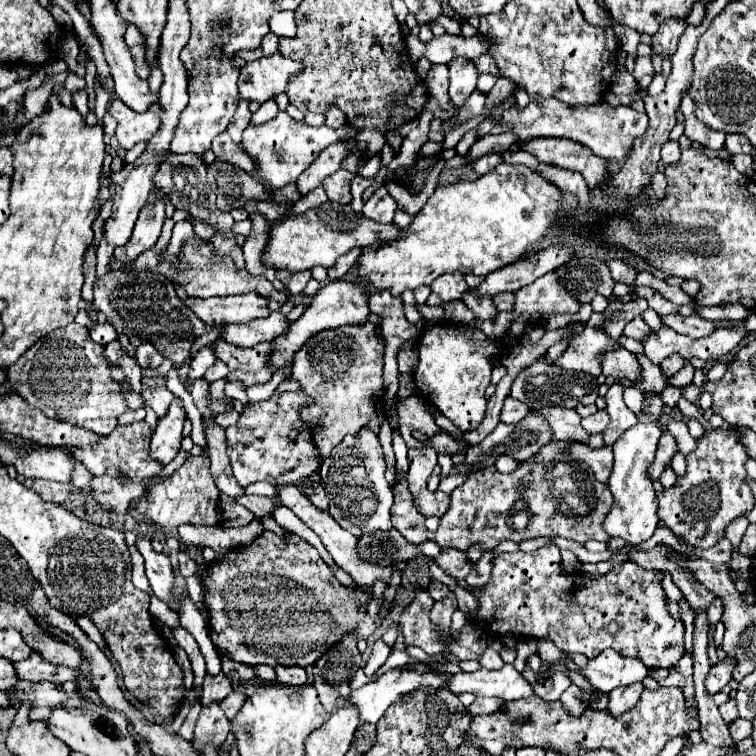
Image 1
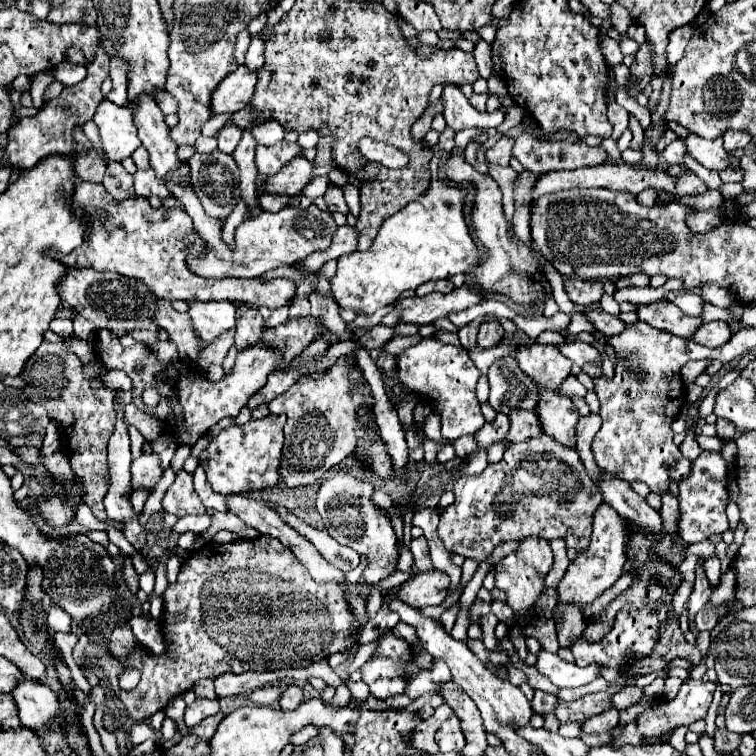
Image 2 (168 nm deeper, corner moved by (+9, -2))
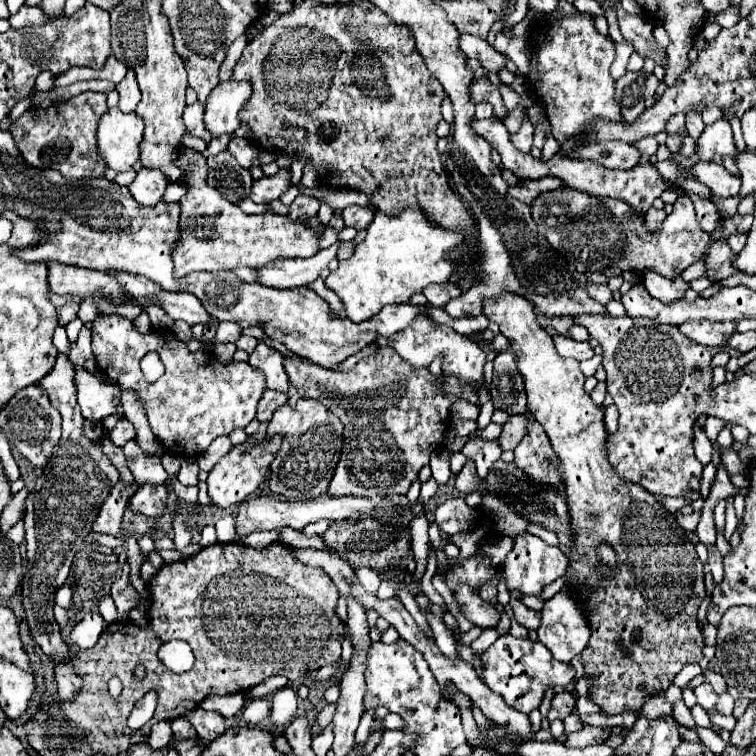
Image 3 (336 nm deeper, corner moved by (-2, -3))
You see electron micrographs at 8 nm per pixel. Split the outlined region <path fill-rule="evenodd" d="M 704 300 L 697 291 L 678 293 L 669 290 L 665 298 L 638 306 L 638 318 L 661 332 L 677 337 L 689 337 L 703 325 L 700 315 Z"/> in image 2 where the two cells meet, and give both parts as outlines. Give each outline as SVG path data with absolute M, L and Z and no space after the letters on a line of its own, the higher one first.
M669 290L668 292L666 291L665 298L679 309L682 309L685 315L699 317L702 314L705 302L697 291L678 293L675 290Z
M666 298L658 299L652 303L638 306L638 318L648 323L661 332L672 333L677 337L689 337L696 332L696 329L703 325L700 317L685 315L682 309L673 305Z

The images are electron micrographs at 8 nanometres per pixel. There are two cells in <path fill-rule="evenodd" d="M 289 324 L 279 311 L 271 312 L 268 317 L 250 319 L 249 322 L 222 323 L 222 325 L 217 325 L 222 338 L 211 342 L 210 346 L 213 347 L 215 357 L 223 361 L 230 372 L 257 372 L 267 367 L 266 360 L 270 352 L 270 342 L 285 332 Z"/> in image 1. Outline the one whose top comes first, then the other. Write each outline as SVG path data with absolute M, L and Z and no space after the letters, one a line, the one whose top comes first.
M273 311L268 317L250 319L249 322L226 322L217 325L217 329L229 343L246 348L264 341L272 342L289 324L281 312Z
M217 339L210 343L217 359L226 364L230 372L259 371L267 367L266 360L270 352L270 342L264 341L253 347L240 347L225 339Z

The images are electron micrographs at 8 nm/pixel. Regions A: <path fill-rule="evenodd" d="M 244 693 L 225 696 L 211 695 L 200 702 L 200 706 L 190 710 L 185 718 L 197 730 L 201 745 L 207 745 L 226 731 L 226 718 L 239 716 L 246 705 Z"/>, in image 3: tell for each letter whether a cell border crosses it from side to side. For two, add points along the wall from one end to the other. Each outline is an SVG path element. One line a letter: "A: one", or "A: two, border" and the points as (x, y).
A: two, border (199, 707), (217, 711), (225, 718)

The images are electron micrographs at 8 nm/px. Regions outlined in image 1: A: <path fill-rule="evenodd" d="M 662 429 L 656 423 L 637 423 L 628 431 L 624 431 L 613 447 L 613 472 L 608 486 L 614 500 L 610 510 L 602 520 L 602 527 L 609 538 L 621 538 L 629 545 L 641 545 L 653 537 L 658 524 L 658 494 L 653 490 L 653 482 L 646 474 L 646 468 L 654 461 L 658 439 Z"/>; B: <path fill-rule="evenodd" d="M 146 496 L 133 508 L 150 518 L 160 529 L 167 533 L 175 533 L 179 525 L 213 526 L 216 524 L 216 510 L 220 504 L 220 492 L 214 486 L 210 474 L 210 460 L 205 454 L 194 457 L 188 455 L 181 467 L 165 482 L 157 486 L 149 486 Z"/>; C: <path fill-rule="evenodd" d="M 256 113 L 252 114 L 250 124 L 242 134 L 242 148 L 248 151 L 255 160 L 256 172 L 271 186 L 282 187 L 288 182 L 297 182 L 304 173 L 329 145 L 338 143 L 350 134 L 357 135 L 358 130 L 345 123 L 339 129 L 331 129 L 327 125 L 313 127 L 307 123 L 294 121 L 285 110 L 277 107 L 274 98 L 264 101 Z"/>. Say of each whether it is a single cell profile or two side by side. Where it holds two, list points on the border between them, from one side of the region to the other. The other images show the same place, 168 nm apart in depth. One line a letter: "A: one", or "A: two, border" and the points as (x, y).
A: one
B: one
C: two, border (280, 110), (275, 116), (262, 124), (250, 124)

